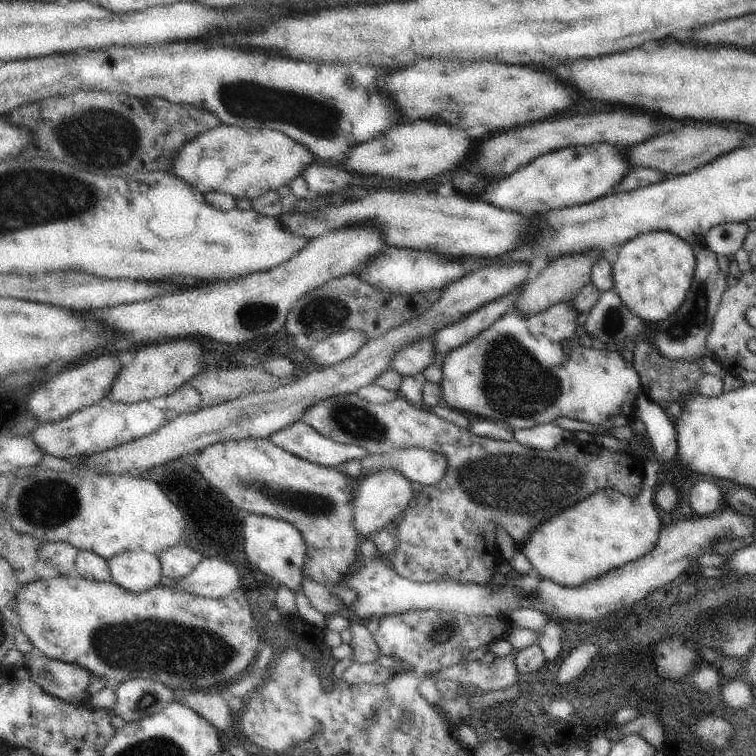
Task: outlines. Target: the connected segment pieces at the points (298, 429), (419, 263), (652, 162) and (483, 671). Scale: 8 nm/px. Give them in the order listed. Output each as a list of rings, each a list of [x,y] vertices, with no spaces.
[[[301,420],[274,432],[268,439],[297,458],[324,467],[342,469],[348,461],[361,461],[369,454],[360,446],[341,444],[324,437]]]
[[[391,246],[380,256],[376,256],[370,264],[366,264],[357,277],[378,290],[396,290],[398,294],[414,294],[414,292],[429,292],[429,290],[444,291],[449,285],[460,280],[469,272],[467,267],[460,264],[449,255],[424,252],[424,250],[410,250],[410,248],[394,248]]]
[[[700,124],[700,126],[684,126],[674,132],[656,136],[648,140],[646,144],[638,144],[626,150],[626,158],[630,158],[630,166],[640,166],[640,168],[656,168],[662,170],[664,174],[686,174],[692,172],[700,166],[708,166],[716,159],[718,154],[726,154],[740,146],[740,140],[746,138],[744,132],[740,130],[728,130],[718,124]]]
[[[513,650],[510,655],[497,658],[488,665],[470,661],[466,666],[454,666],[446,670],[440,678],[450,678],[466,686],[473,685],[482,691],[506,691],[517,686],[519,675],[514,660],[518,654]]]

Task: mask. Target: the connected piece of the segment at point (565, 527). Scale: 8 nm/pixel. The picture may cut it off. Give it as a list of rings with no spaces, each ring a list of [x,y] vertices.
[[[650,457],[642,463],[642,466],[646,472],[642,482],[643,488],[638,497],[628,497],[622,495],[620,491],[611,489],[600,490],[583,502],[578,502],[578,505],[564,510],[558,514],[558,517],[544,522],[530,534],[529,542],[523,543],[522,548],[518,550],[524,553],[532,566],[538,570],[540,573],[538,578],[549,579],[562,587],[579,588],[584,582],[646,557],[655,548],[663,526],[660,516],[658,516],[659,512],[657,511],[659,510],[654,504],[652,492],[658,482],[656,480],[658,472],[662,472],[665,465],[658,458]]]

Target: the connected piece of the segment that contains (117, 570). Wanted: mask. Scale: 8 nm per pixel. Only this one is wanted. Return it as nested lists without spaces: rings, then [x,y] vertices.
[[[145,551],[121,553],[108,560],[111,583],[134,593],[148,592],[162,580],[161,563],[156,555]]]

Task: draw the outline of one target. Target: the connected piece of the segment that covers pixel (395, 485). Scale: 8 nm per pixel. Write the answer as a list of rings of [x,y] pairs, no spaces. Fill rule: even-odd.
[[[394,470],[364,475],[360,492],[353,500],[350,516],[347,517],[347,522],[352,524],[359,540],[373,538],[392,521],[402,517],[410,500],[416,495],[417,488],[414,483],[410,483],[402,474]]]

